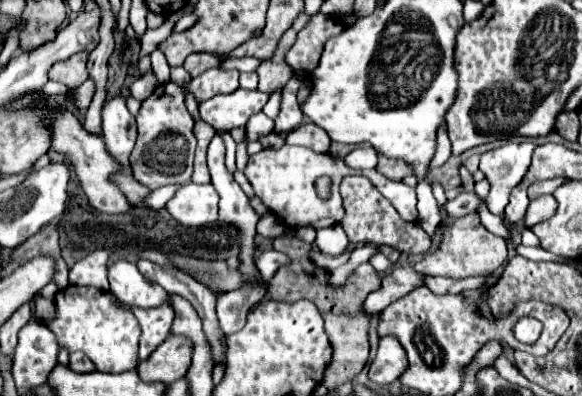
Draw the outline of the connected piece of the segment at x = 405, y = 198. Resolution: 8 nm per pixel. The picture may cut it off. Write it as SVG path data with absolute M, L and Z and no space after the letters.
M366 170L366 176L394 204L394 208L398 210L402 220L406 220L406 222L416 222L418 220L414 188L410 188L410 186L406 186L402 182L390 180L390 178L378 174L376 170Z

